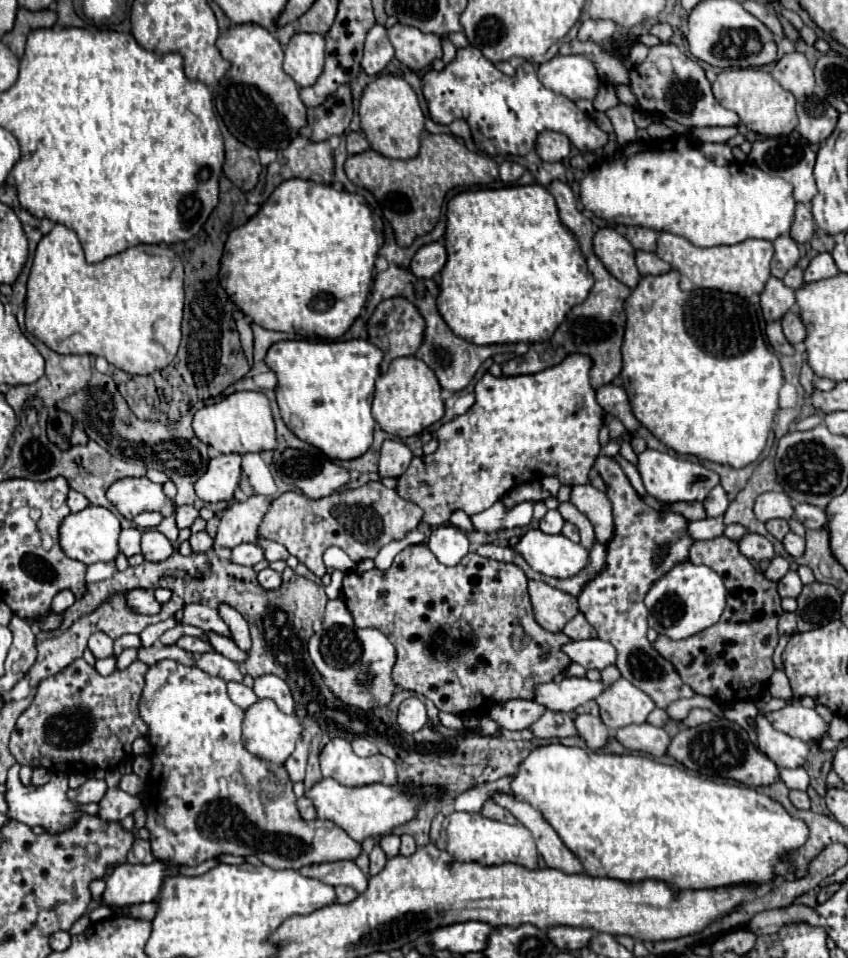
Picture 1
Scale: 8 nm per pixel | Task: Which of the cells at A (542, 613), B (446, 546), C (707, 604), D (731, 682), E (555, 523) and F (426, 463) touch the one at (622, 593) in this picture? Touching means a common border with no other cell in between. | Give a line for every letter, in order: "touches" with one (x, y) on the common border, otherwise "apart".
A: touches (577, 604)
B: apart
C: touches (652, 585)
D: touches (673, 667)
E: apart
F: touches (594, 463)

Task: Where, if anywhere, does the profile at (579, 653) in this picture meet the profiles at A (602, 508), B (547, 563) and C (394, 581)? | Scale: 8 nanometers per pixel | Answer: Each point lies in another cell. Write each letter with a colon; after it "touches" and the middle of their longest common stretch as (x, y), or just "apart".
A: apart
B: apart
C: touches (565, 652)

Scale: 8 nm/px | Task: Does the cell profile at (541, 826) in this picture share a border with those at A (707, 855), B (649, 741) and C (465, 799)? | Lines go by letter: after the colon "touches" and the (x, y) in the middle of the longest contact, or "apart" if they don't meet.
A: touches (552, 828)
B: apart
C: touches (500, 793)

